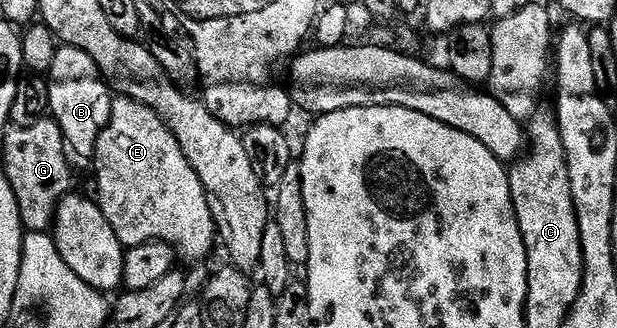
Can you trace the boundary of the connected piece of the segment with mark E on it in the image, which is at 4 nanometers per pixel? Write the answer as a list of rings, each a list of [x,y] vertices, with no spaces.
[[[118,95],[110,110],[109,121],[97,139],[91,163],[97,171],[96,202],[126,249],[145,244],[148,240],[161,240],[172,246],[180,259],[182,256],[185,260],[201,260],[212,250],[213,244],[215,248],[217,227],[207,206],[203,182],[199,182],[199,174],[191,170],[191,162],[187,162],[175,134],[171,134],[169,127],[150,108],[135,102],[130,96]]]

